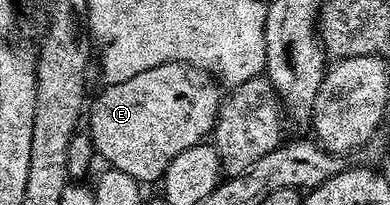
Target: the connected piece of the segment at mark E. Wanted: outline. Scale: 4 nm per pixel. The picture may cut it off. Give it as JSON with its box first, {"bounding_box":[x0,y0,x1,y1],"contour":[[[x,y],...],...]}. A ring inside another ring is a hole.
{"bounding_box":[85,64,220,182],"contour":[[[162,64],[153,66],[153,70],[136,74],[134,78],[129,78],[129,82],[107,84],[104,92],[96,100],[94,97],[90,101],[89,111],[85,116],[85,128],[91,134],[91,144],[98,159],[103,159],[103,164],[112,169],[131,175],[138,182],[159,182],[162,181],[169,162],[173,162],[173,158],[177,158],[181,150],[189,150],[189,146],[204,143],[212,135],[219,118],[220,89],[214,83],[202,84],[201,81],[194,80],[190,74],[192,75],[182,64]]]}

